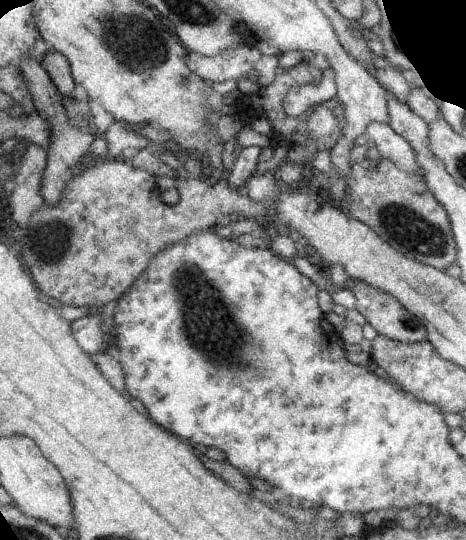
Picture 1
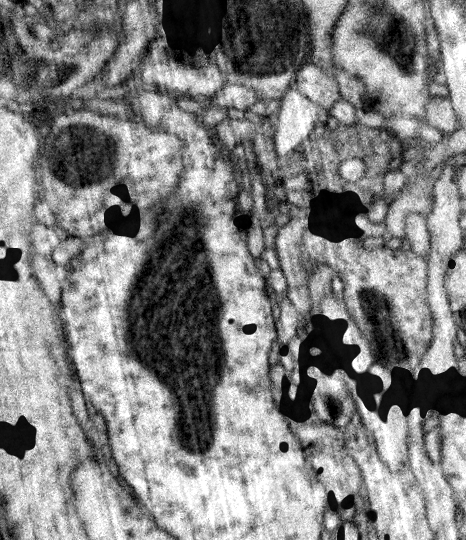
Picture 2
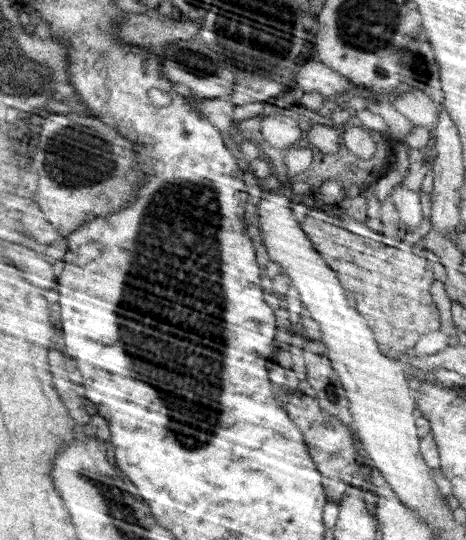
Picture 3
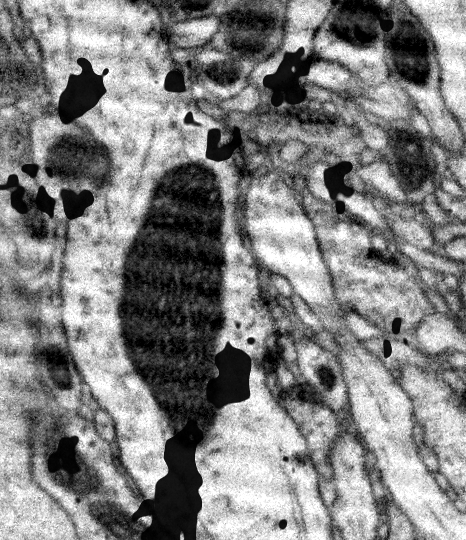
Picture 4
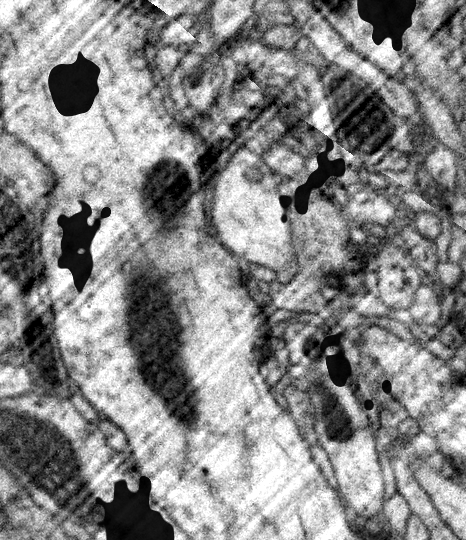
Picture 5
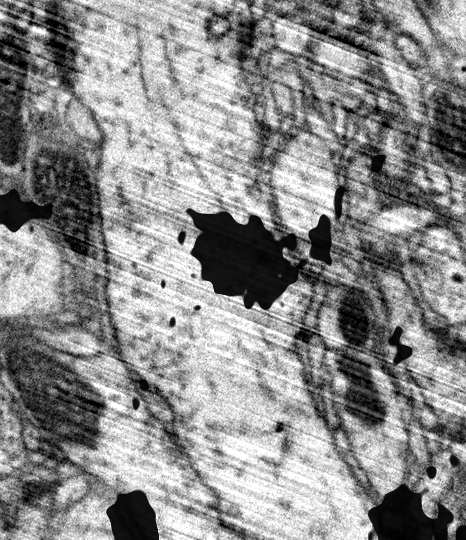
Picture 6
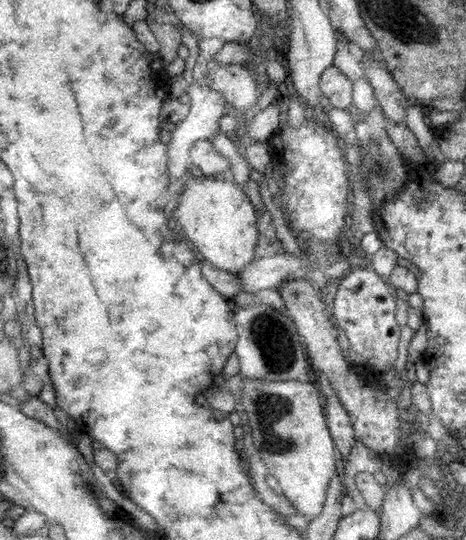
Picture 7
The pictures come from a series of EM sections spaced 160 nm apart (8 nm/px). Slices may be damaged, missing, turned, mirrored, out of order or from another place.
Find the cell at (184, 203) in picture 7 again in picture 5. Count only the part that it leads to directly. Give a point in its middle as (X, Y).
(249, 218)

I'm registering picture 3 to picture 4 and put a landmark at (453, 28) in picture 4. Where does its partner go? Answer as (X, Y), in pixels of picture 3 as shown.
(453, 28)

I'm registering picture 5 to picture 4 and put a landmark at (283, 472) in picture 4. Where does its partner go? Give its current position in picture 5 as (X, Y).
(289, 465)

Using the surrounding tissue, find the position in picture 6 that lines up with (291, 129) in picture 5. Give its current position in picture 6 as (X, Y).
(364, 124)

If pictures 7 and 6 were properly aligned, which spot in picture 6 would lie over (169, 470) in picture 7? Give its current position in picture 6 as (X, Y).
(235, 423)

